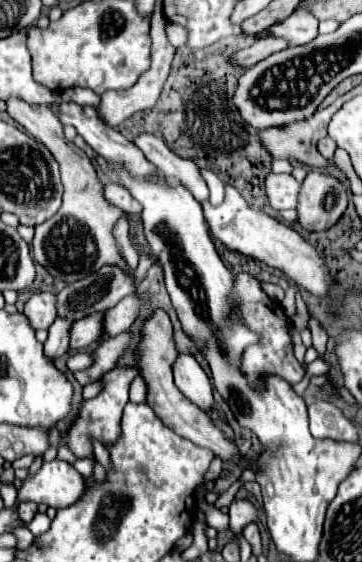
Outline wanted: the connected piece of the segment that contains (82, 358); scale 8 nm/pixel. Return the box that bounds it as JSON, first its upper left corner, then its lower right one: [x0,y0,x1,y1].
[66,352,90,370]

